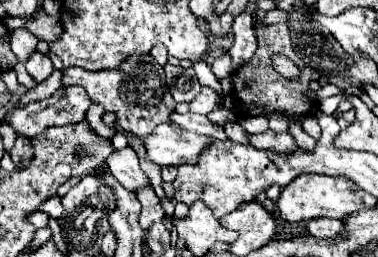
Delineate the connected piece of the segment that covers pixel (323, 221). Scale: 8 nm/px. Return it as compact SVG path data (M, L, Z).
M312 218L306 222L306 230L316 238L332 238L340 234L342 222L336 218Z

